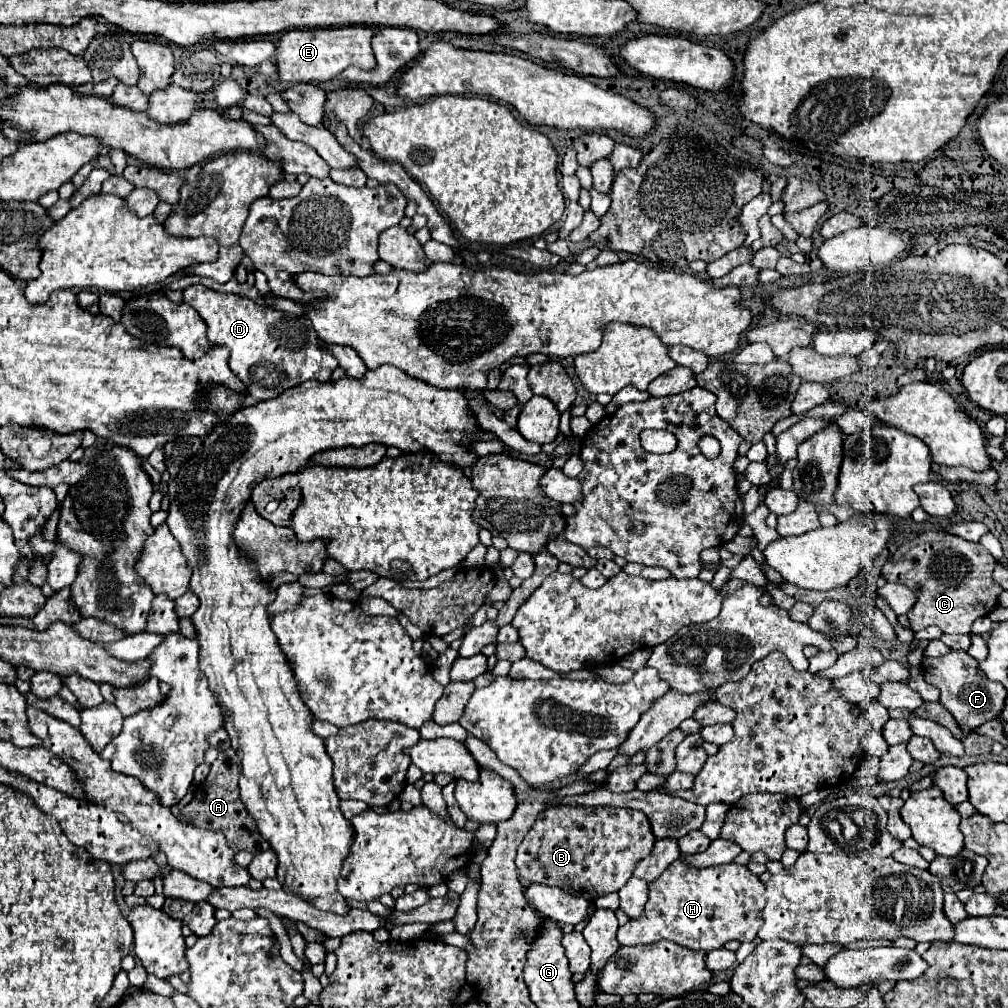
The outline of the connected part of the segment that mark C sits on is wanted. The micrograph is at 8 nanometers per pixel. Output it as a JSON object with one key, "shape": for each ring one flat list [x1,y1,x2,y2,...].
{"shape":[[925,531,915,541,919,541,919,545,901,545,899,551,893,553,893,557,881,569,885,581,909,585,909,589,917,591,917,603,907,611,911,623,909,627,913,631,921,631,929,625,937,625,943,633,971,633,973,621,977,617,989,615,997,605,999,593,1003,591,1001,585,997,585,991,577,997,561,981,543,965,541,945,531]]}

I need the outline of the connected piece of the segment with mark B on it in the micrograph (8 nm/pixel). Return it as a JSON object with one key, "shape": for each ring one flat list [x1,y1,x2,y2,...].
{"shape":[[547,807,537,815,535,825,519,845,515,865,519,875,531,883,559,887,571,895,595,901,601,895,619,891,627,883,635,865,653,849,655,837,651,833,649,819,645,819,643,811,615,807]]}

